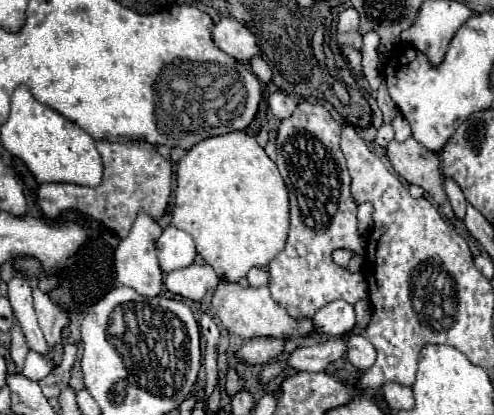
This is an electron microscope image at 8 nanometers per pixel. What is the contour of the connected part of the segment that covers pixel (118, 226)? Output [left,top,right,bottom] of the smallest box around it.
[37,142,171,238]

